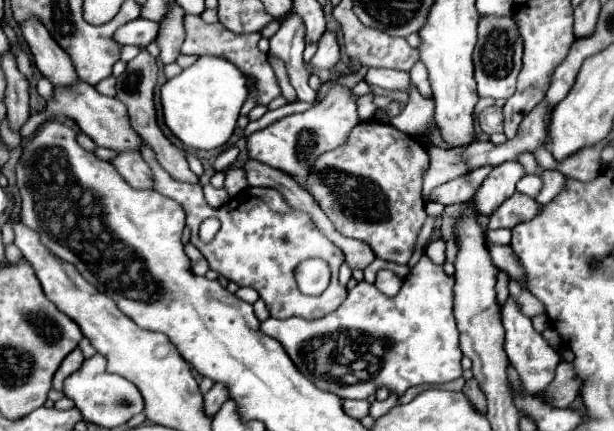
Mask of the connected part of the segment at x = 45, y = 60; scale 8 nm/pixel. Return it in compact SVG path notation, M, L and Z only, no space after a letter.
M32 18L32 20L24 22L20 28L30 46L34 64L40 70L40 74L44 78L48 78L52 82L52 86L56 86L56 88L72 88L78 82L72 60L56 44L56 40L52 40L52 36L44 30L44 26L40 26L40 22L36 22Z

